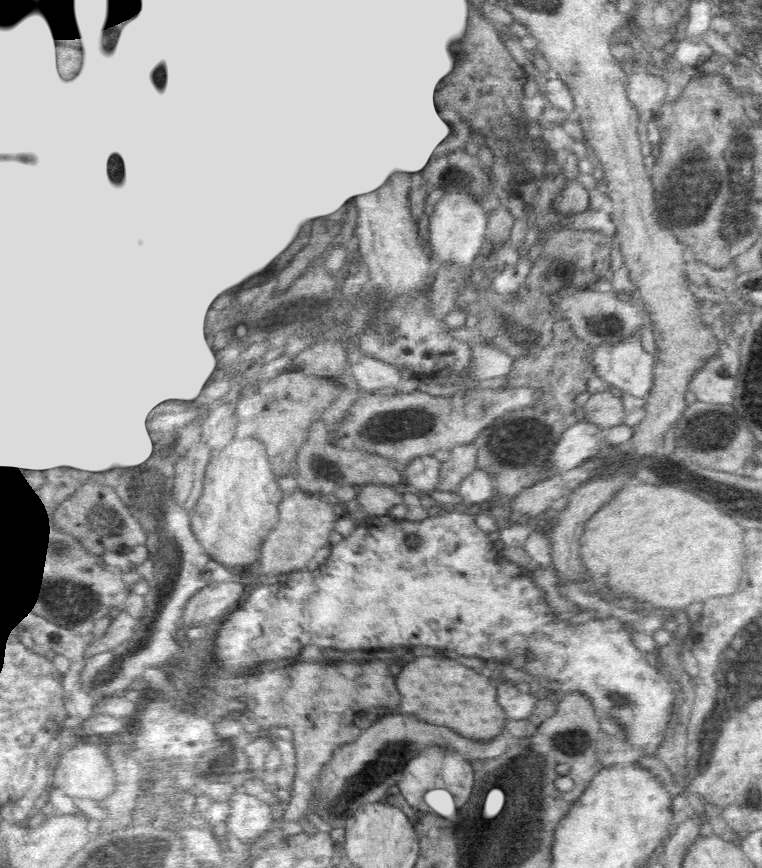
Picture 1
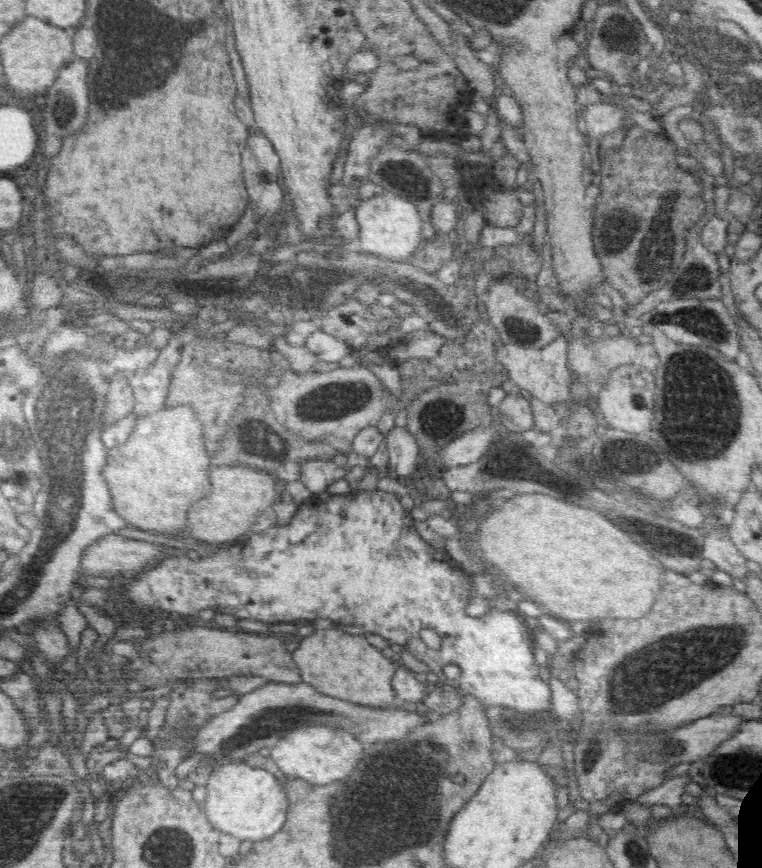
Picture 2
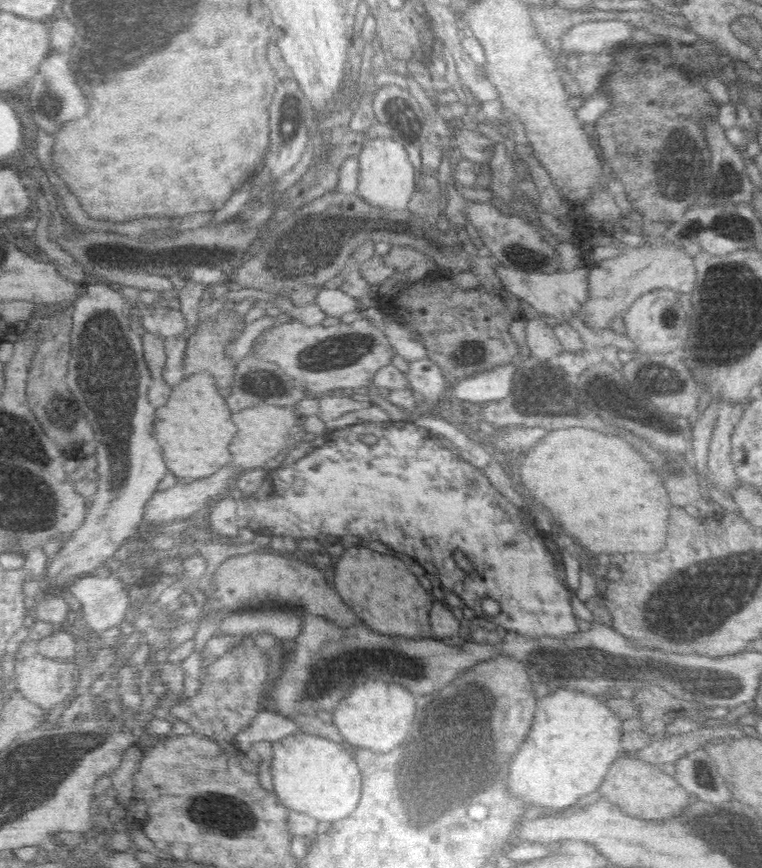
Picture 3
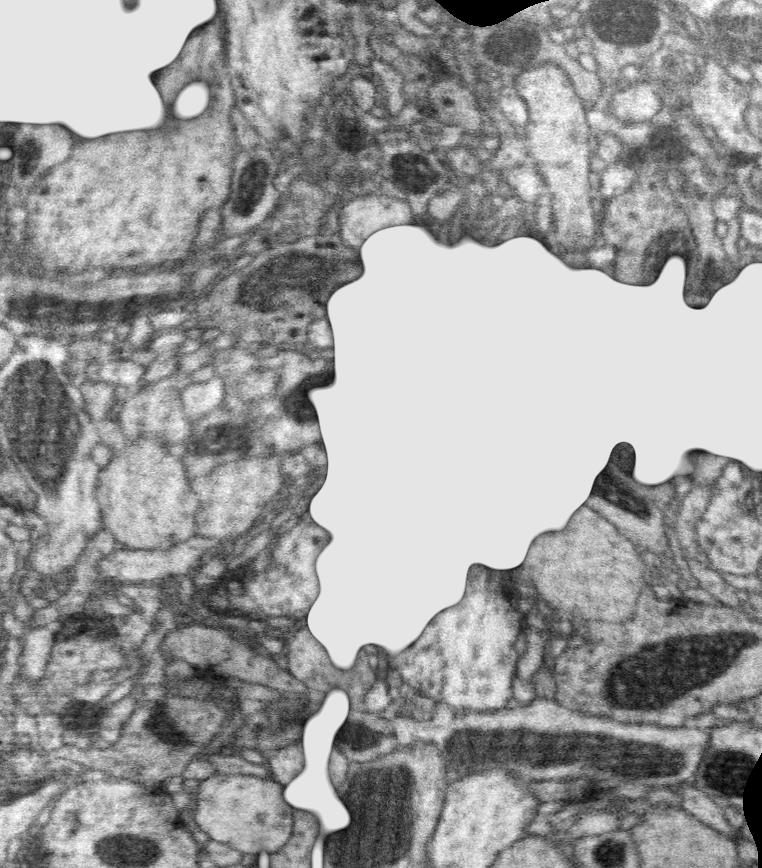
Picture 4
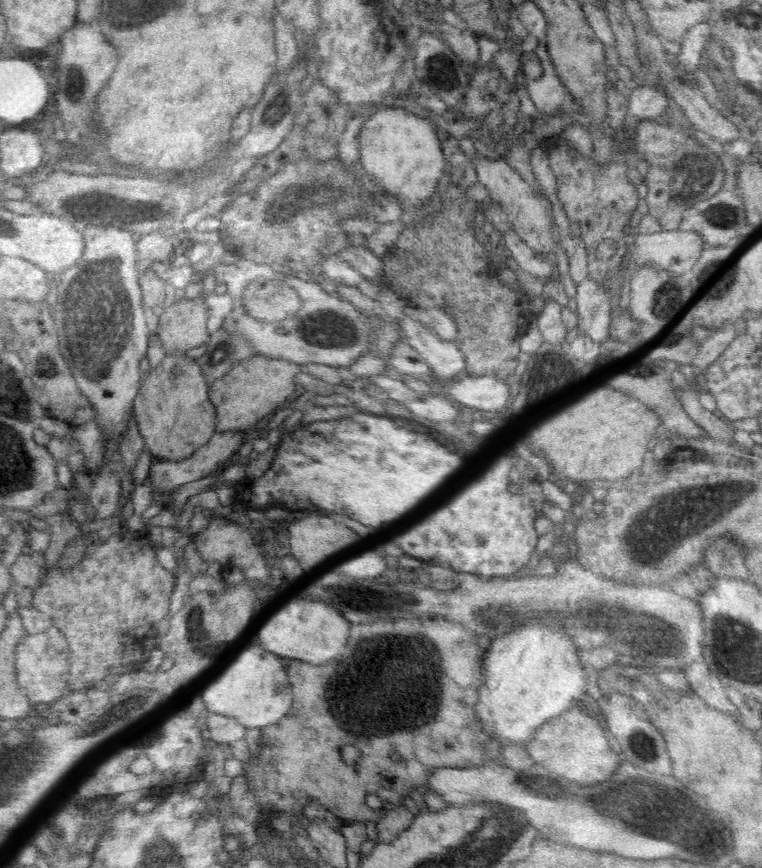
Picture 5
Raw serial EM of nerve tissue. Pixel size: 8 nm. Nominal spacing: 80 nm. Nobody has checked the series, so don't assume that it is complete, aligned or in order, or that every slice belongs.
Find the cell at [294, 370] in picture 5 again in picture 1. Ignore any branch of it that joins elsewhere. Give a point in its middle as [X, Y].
[304, 523]

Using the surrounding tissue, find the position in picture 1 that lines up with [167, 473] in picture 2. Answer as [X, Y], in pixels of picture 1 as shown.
[244, 516]

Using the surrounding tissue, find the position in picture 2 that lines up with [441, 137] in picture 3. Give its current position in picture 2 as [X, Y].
[463, 199]

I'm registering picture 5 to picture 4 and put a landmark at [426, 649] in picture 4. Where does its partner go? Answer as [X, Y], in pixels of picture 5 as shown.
[436, 524]

